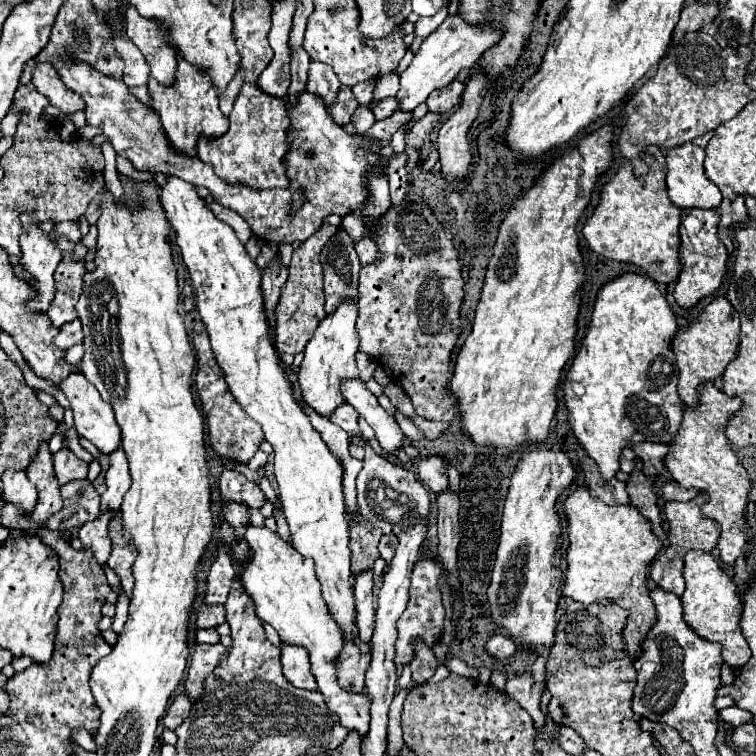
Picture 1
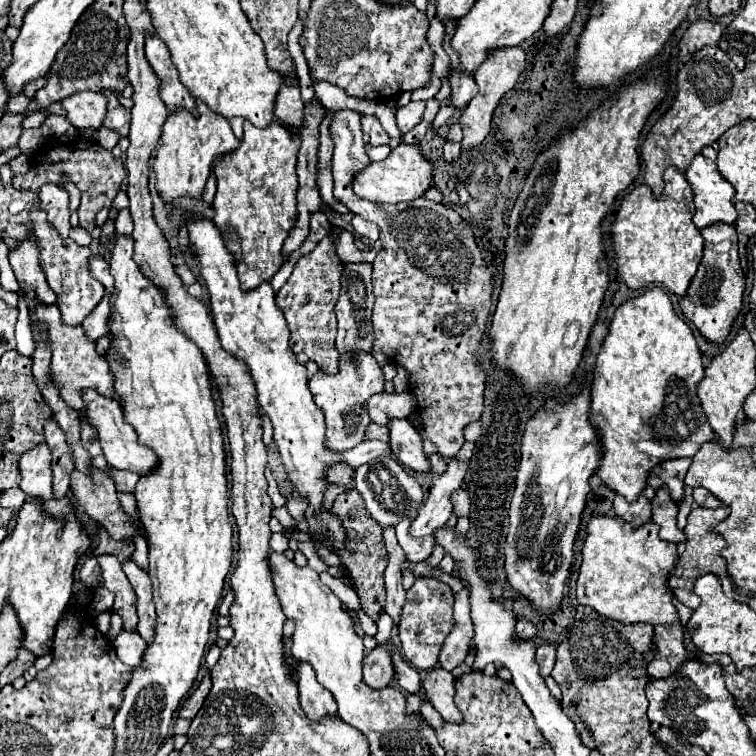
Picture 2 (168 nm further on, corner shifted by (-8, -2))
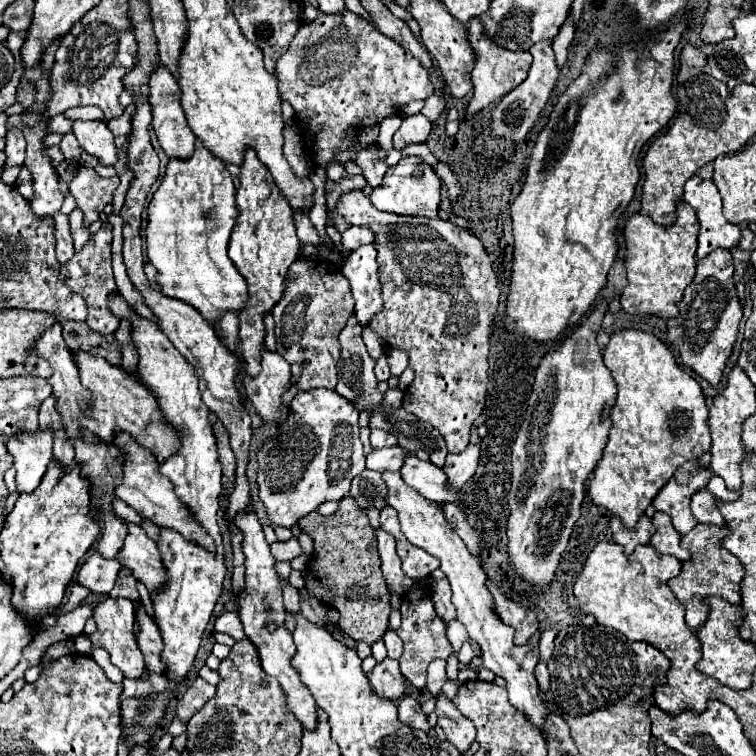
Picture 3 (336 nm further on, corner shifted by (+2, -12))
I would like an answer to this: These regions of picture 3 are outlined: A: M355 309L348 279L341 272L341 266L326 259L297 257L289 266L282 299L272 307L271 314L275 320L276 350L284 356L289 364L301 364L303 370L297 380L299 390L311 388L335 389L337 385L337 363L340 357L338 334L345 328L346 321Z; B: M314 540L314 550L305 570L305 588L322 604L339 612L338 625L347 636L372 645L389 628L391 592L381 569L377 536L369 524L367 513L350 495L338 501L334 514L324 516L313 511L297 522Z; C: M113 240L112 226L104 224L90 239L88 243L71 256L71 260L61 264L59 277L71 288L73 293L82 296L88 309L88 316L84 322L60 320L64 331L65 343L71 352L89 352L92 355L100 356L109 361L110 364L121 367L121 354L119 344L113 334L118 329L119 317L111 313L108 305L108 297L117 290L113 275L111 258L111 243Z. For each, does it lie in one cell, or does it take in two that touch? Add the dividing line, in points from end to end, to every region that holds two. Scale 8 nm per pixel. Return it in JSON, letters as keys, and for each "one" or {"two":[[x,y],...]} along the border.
{"A":"one","B":"one","C":{"two":[[85,321],[94,331],[112,335]]}}

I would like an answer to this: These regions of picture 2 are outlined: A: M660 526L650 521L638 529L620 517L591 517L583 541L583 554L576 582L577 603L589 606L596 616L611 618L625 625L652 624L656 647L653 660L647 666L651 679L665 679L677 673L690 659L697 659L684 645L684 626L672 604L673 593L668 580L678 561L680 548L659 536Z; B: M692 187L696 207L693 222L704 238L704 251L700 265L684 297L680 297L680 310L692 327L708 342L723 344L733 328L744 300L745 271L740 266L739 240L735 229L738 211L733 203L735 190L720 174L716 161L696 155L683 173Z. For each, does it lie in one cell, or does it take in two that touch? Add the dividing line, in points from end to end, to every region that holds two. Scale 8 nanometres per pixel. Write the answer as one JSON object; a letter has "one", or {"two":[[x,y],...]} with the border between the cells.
{"A":"one","B":{"two":[[734,225],[719,222],[700,229]]}}

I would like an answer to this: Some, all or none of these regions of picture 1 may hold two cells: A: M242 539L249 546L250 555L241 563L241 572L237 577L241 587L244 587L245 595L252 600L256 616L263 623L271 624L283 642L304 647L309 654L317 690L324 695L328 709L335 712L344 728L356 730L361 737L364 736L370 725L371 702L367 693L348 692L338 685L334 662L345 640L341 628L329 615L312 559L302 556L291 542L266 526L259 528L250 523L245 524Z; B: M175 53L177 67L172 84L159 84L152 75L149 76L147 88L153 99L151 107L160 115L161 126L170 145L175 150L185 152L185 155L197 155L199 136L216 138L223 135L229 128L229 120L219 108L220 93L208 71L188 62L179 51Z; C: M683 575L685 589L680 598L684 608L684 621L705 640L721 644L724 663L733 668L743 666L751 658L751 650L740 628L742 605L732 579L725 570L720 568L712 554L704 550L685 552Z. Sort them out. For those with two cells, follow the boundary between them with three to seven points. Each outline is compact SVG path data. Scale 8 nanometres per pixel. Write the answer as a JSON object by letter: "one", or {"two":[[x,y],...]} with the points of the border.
{"A":"one","B":"one","C":"one"}

